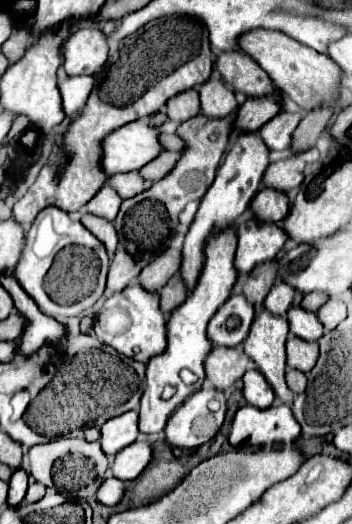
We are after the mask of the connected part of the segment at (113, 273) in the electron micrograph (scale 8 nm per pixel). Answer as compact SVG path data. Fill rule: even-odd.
M118 249L112 259L112 265L110 265L106 293L122 291L140 275L140 271L142 271L142 263L136 261L134 257L130 257L124 249Z

